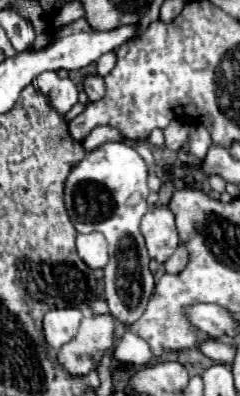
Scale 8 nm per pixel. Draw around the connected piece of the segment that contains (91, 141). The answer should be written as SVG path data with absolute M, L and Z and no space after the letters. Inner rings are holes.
M97 126L83 140L83 148L91 150L91 148L97 148L97 146L101 146L105 142L125 142L125 136L117 128L113 128L113 126Z

